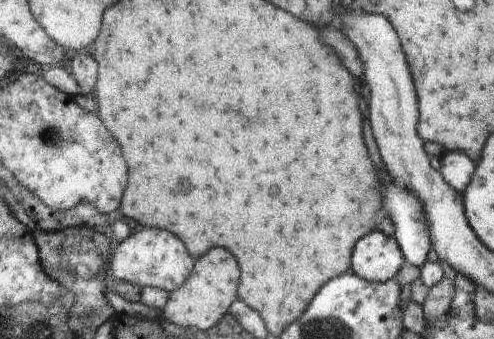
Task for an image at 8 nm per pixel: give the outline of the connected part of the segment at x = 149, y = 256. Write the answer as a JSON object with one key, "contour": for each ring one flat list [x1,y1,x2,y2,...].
{"contour":[[143,229,134,232,118,243,109,260,113,275,121,282,132,286,152,287,168,292,177,291,191,277,193,259,187,253,187,247,169,231,163,229]]}

